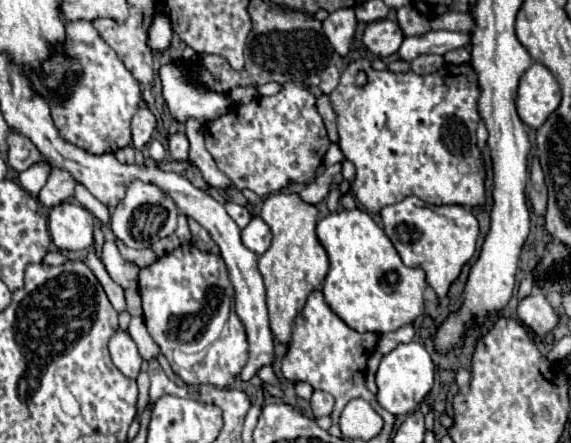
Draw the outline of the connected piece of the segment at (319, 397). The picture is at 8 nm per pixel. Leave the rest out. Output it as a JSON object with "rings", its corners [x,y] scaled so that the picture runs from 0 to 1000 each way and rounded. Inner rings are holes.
{"rings":[[[550,880],[546,898],[543,898],[543,921],[546,921],[550,944],[578,939],[578,935],[581,935],[581,916],[585,916],[585,898],[581,898],[574,885]]]}

